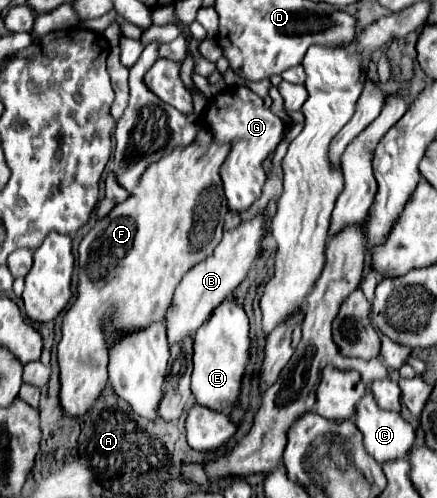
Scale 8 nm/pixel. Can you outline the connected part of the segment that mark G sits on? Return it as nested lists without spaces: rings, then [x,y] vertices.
[[[228,87],[214,99],[210,99],[204,113],[204,121],[214,133],[218,143],[230,143],[230,155],[220,167],[220,177],[224,183],[224,195],[232,211],[246,211],[260,197],[262,185],[266,181],[266,171],[262,167],[264,159],[276,149],[284,135],[284,121],[264,107],[262,97],[246,87]]]

